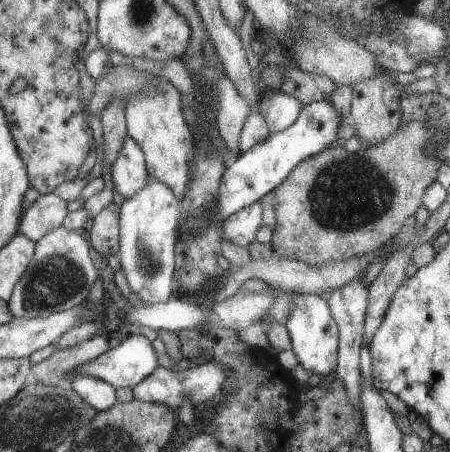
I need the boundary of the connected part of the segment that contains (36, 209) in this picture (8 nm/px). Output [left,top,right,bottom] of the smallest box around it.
[20,194,68,243]

